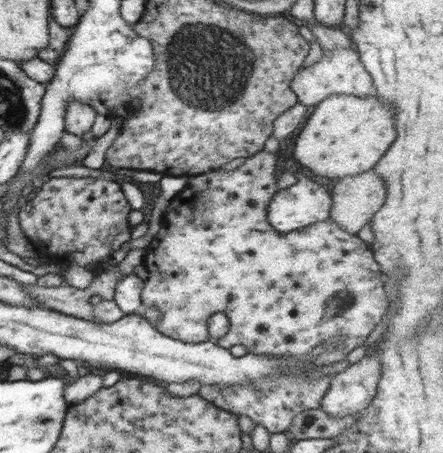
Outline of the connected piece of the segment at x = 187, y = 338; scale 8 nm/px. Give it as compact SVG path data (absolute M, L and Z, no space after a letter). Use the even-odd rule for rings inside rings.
M258 151L258 153L256 152L252 156L248 156L248 159L242 165L231 171L219 172L214 169L199 175L189 176L187 185L171 200L167 212L163 215L160 231L146 249L147 252L142 265L150 276L145 281L141 293L141 303L143 309L154 307L154 309L160 311L159 322L155 326L158 331L164 334L164 336L169 336L185 343L196 344L208 341L210 338L208 333L208 318L212 314L222 312L227 315L230 322L229 331L223 337L218 338L217 341L217 345L222 348L230 349L232 346L236 346L236 344L242 344L250 354L288 355L301 361L310 359L316 367L332 365L334 362L345 360L352 350L362 346L368 335L380 322L384 313L387 312L387 302L384 298L384 276L374 259L371 246L360 240L356 235L344 232L340 228L340 225L336 221L331 220L331 218L314 223L310 229L302 231L280 233L272 228L267 219L267 208L276 191L279 190L276 178L277 158L277 153ZM337 336L345 338L343 344L326 349L319 355L312 355L316 347L327 344L331 338L337 338Z

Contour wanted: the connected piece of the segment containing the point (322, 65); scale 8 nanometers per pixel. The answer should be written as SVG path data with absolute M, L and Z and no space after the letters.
M337 48L331 51L322 50L322 57L309 67L300 69L290 83L296 93L297 102L306 106L316 106L320 100L335 94L354 94L354 96L370 96L372 77L359 59L355 48Z

